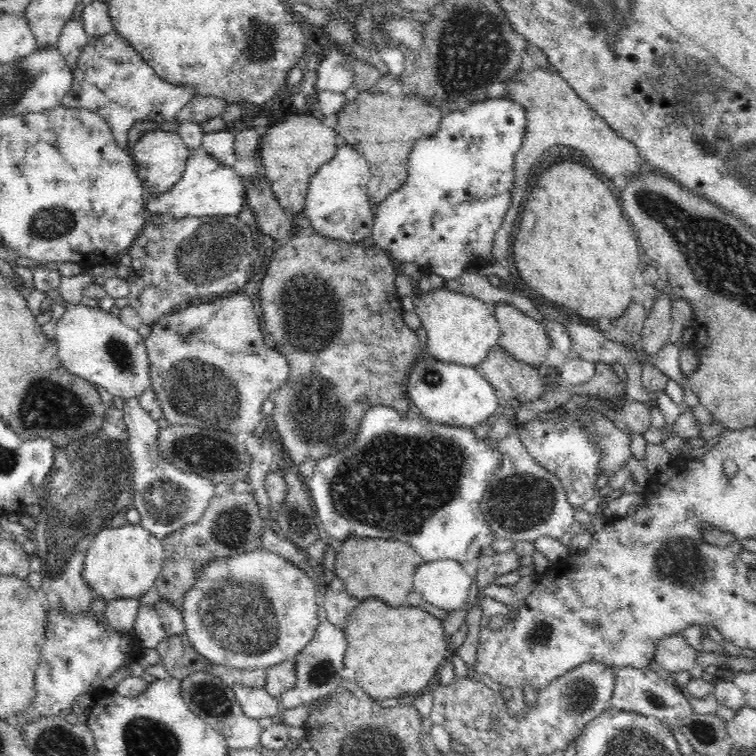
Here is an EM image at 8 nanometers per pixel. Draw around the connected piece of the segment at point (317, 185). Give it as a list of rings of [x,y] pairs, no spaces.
[[[339,143],[332,160],[320,166],[308,184],[304,216],[310,219],[314,232],[329,240],[362,243],[372,235],[374,215],[367,195],[371,177],[370,163],[350,145]]]

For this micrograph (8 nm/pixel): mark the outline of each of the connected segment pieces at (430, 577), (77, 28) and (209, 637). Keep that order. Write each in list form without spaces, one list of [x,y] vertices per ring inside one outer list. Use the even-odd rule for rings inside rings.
[[[433,560],[422,563],[417,569],[413,580],[413,591],[421,595],[423,602],[451,612],[460,610],[467,599],[474,594],[473,579],[464,570],[461,562],[456,560]]]
[[[81,17],[78,19],[70,18],[63,27],[62,35],[58,42],[58,50],[64,57],[65,63],[72,69],[78,64],[78,56],[86,47],[89,38],[84,29]]]
[[[264,547],[238,556],[210,560],[196,578],[196,585],[184,596],[182,617],[186,637],[200,655],[213,663],[230,668],[268,668],[297,659],[301,650],[314,638],[318,621],[316,596],[318,586],[306,573],[283,556]]]

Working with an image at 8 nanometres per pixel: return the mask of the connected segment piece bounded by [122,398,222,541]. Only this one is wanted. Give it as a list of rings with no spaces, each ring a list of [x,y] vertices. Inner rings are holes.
[[[138,398],[124,400],[122,412],[122,420],[130,434],[129,452],[134,460],[132,507],[140,513],[140,525],[161,541],[179,528],[200,520],[204,512],[207,512],[213,496],[222,489],[214,485],[210,479],[181,470],[161,456],[158,434],[161,428],[142,408]]]

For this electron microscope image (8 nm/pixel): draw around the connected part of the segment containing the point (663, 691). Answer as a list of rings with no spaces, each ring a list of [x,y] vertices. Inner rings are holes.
[[[631,666],[620,668],[615,674],[615,690],[611,698],[611,706],[618,710],[640,713],[642,716],[653,717],[664,722],[672,731],[672,735],[676,737],[678,748],[683,755],[695,752],[690,741],[681,731],[682,720],[693,713],[690,702],[678,688],[672,684],[667,684],[649,666],[643,669]]]

